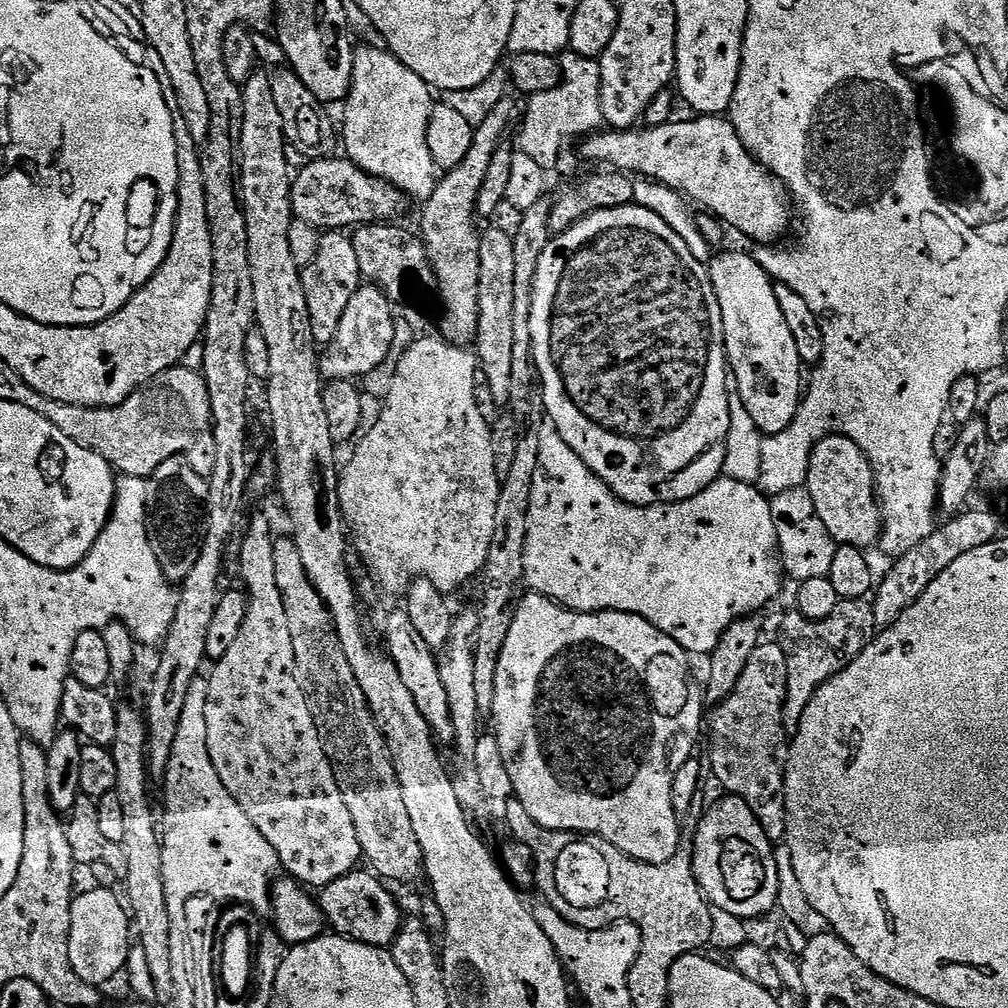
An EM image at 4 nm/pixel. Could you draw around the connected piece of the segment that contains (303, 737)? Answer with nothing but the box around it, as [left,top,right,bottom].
[202,516,362,890]

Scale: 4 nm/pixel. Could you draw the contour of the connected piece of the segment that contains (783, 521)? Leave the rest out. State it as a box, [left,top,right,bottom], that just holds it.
[771,488,838,583]

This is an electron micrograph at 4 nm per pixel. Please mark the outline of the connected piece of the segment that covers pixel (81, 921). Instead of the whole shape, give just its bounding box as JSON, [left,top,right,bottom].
[68,888,129,986]

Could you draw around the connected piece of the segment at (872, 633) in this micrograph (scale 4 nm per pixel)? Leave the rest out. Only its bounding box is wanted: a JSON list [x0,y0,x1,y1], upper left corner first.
[778,599,878,705]

